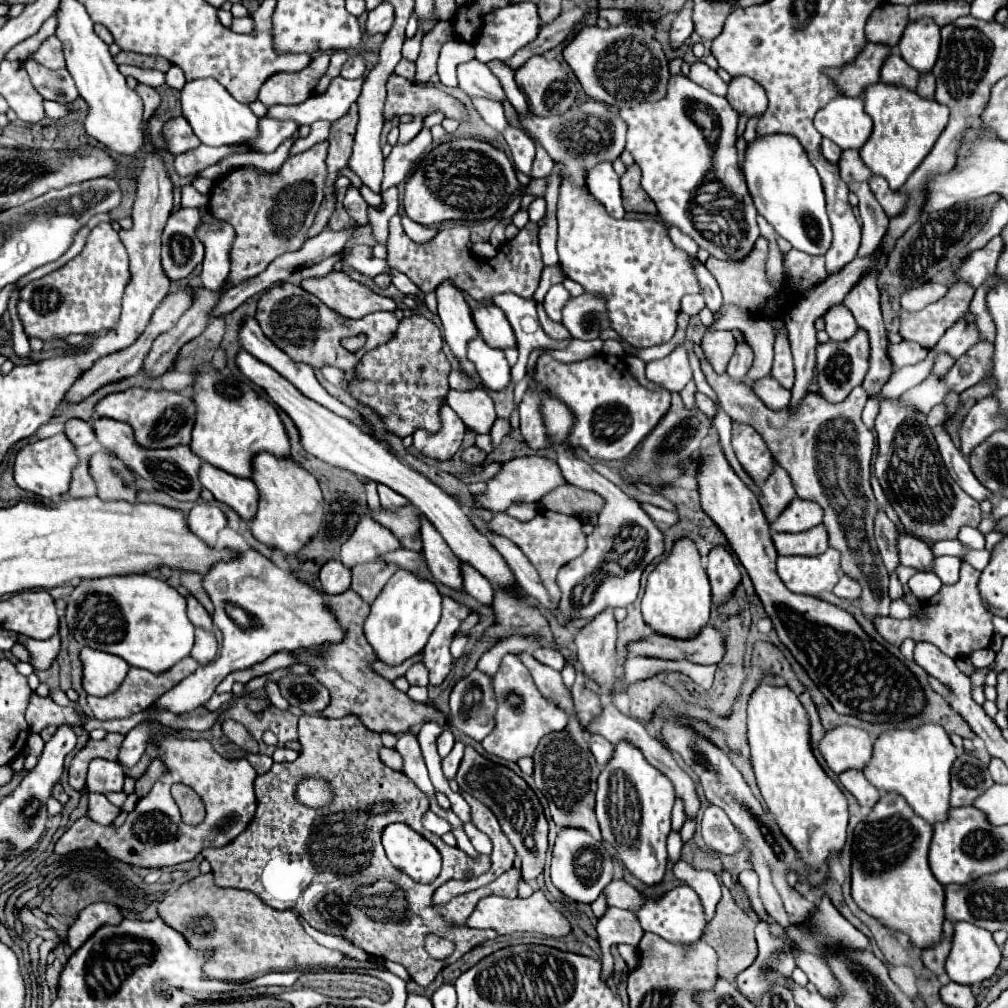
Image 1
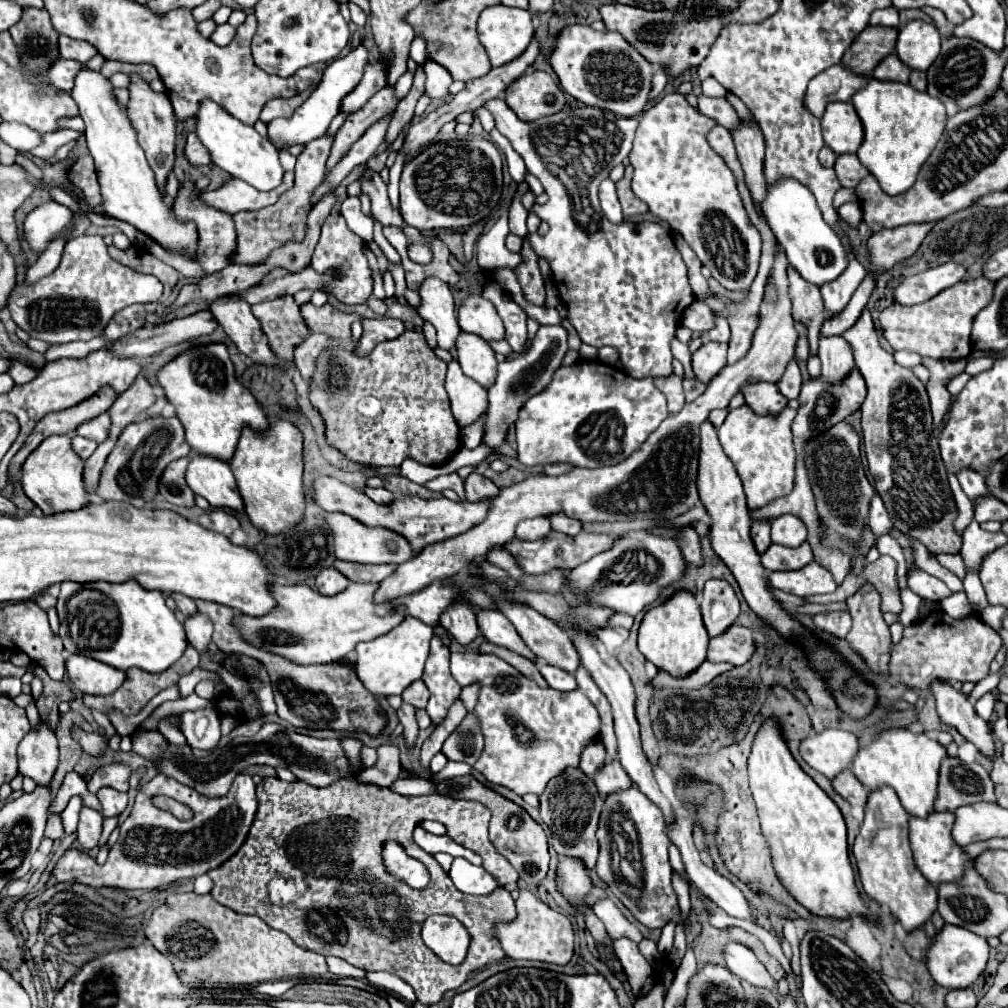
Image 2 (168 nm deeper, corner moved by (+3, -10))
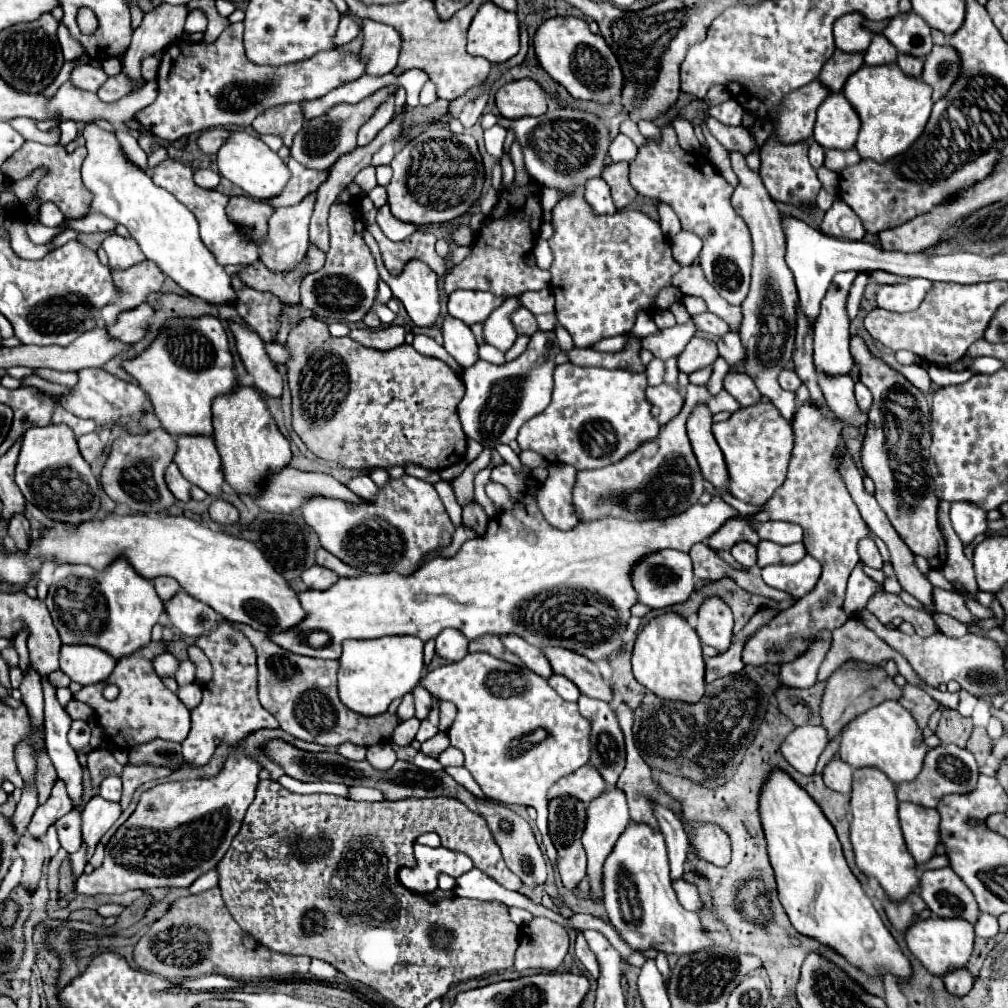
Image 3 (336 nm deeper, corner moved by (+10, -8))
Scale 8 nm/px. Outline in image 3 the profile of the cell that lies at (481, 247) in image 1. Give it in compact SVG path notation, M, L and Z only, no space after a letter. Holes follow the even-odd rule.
M518 308L516 312L512 312L512 314L510 314L510 322L512 322L516 334L532 336L532 334L538 330L536 316L534 316L528 308Z

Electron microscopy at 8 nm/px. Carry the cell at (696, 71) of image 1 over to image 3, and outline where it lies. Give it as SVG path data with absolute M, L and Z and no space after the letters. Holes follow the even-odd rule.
M708 120L706 126L708 126L710 134L712 134L728 152L740 152L740 154L748 156L748 154L752 154L752 152L758 150L754 138L750 136L750 132L744 130L742 126L738 126L738 128L726 128L724 124L718 124L718 122L714 122L714 120Z

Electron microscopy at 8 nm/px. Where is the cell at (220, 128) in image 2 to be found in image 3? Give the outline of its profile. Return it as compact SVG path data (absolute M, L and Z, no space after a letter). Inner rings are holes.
M232 132L230 140L218 150L218 170L254 200L270 200L278 196L290 180L290 170L280 156L272 152L260 138L254 138L246 132Z

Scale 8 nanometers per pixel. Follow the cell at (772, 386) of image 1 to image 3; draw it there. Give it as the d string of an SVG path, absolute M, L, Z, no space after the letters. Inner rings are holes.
M728 372L724 378L724 390L734 396L742 406L750 406L760 402L760 392L746 372Z

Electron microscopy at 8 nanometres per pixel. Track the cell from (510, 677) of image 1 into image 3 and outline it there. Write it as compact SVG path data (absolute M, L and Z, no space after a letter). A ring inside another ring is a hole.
M478 652L468 654L458 664L446 664L432 672L428 672L420 684L440 700L450 700L456 704L458 714L448 730L450 742L454 748L458 748L466 758L466 768L474 776L474 780L480 784L482 792L496 802L502 804L520 804L520 806L532 806L538 812L538 830L546 836L546 820L548 820L548 806L546 806L546 792L550 784L560 780L562 776L578 770L588 762L590 756L590 724L586 718L578 716L576 704L566 702L562 696L550 688L550 684L534 674L528 668L514 666L510 662L498 660L490 654ZM542 728L546 730L546 738L540 742L532 742L532 734Z

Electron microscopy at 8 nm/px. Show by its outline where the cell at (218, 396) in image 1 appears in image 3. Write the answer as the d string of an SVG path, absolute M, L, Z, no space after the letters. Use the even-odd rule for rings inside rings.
M214 316L166 320L152 344L136 358L124 360L122 368L148 394L156 418L172 436L210 434L212 400L220 394L230 394L236 384L228 336L222 322Z

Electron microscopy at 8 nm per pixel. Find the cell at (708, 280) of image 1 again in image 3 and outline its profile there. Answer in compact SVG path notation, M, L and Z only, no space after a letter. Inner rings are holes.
M728 332L726 336L722 336L722 344L718 344L718 352L730 364L730 368L746 364L746 358L748 358L748 352L738 332Z

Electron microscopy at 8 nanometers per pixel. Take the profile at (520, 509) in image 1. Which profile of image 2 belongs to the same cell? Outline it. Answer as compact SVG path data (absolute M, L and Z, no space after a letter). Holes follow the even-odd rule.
M541 516L541 518L533 518L533 520L525 520L525 522L519 522L517 526L517 538L519 540L539 540L539 538L545 538L547 534L551 532L551 522L547 516Z

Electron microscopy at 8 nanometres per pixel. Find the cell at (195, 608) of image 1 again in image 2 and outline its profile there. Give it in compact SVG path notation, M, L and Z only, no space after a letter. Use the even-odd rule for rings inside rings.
M173 594L173 598L175 598L175 604L177 604L179 612L181 612L185 618L189 618L189 616L195 616L195 614L197 614L197 606L195 606L193 598L183 596L183 594Z

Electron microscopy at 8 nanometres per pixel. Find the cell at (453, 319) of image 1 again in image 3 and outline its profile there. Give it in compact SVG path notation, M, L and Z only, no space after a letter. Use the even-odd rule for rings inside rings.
M366 229L364 230L364 239L375 258L380 278L390 286L394 298L398 298L404 304L412 322L416 326L434 326L436 318L440 316L440 302L438 302L438 276L432 272L432 268L420 260L410 260L410 262L406 262L406 266L402 268L402 272L398 276L392 276L382 262L376 241Z

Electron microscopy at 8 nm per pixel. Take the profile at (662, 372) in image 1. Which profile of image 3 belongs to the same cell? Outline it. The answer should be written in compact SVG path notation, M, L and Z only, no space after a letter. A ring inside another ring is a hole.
M660 384L658 388L646 388L646 400L652 406L660 408L660 418L658 418L660 426L666 426L672 418L676 418L682 408L680 394L668 384Z

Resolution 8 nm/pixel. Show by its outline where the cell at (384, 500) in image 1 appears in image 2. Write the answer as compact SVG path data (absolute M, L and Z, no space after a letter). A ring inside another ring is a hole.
M365 488L363 492L377 504L389 504L395 500L395 496L387 488Z

